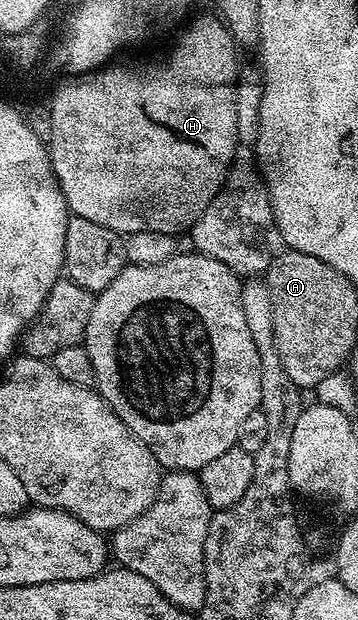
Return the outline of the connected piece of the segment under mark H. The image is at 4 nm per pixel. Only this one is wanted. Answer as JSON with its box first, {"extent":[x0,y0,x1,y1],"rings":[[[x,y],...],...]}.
{"extent":[48,17,239,236],"rings":[[[220,17],[197,18],[181,34],[181,39],[173,46],[169,59],[162,66],[141,74],[138,78],[129,78],[129,74],[121,66],[106,65],[92,73],[84,73],[74,77],[66,86],[57,90],[53,103],[48,103],[51,114],[51,138],[48,140],[49,163],[53,166],[53,174],[57,177],[59,188],[63,192],[65,202],[69,206],[70,215],[83,220],[95,220],[95,224],[103,224],[103,228],[111,228],[122,236],[139,232],[140,230],[161,230],[165,234],[177,232],[180,226],[188,227],[193,219],[204,210],[225,182],[233,154],[239,145],[236,136],[235,94],[234,87],[239,81],[237,74],[237,53],[239,47],[234,42],[228,26]]]}

